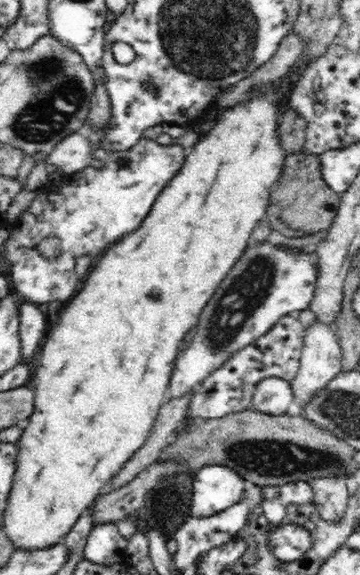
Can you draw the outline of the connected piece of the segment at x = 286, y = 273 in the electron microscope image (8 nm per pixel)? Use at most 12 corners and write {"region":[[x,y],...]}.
{"region":[[247,248],[174,359],[181,398],[316,289],[310,255]]}

